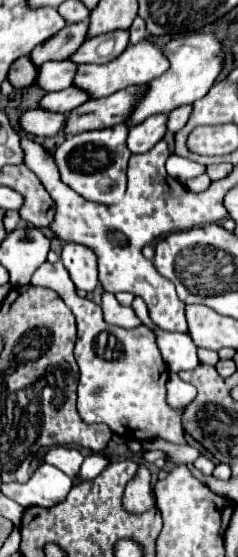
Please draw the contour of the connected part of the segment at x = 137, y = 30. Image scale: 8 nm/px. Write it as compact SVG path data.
M137 16L137 18L133 20L133 24L131 24L129 32L131 32L131 44L137 44L137 42L141 42L141 40L147 36L145 22L143 22L143 20Z

